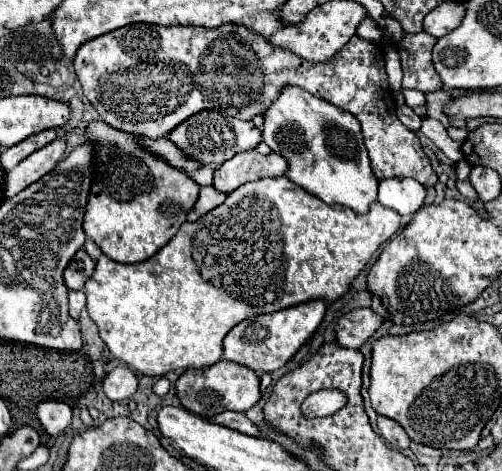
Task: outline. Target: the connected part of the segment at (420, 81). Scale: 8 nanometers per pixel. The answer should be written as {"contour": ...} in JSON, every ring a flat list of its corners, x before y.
{"contour":[[405,34,405,38,395,44,401,56,403,72,405,72,405,88,435,92,443,88,443,82,431,62,431,50,435,46,435,38,431,34]]}

